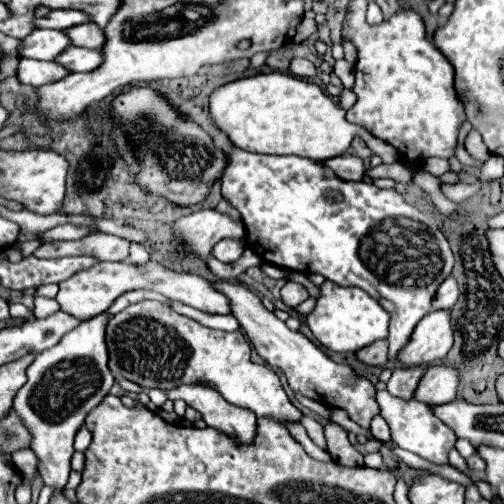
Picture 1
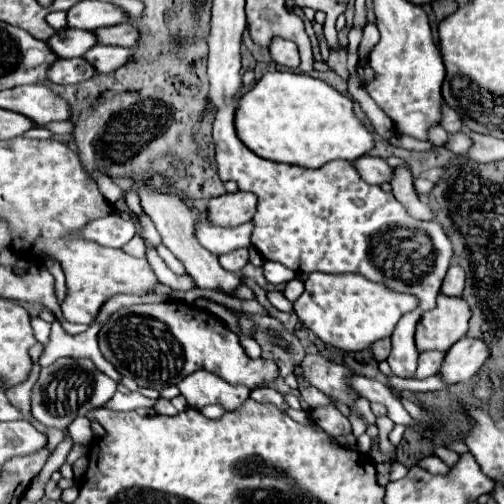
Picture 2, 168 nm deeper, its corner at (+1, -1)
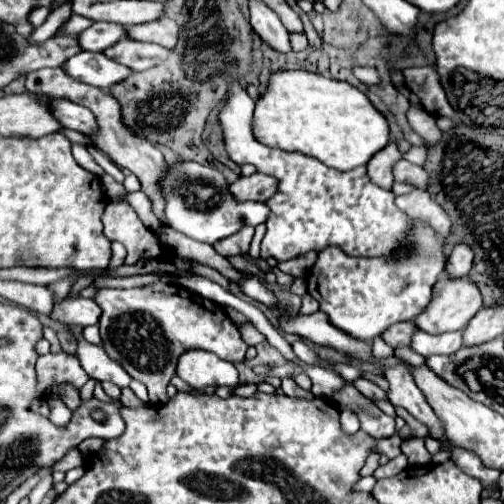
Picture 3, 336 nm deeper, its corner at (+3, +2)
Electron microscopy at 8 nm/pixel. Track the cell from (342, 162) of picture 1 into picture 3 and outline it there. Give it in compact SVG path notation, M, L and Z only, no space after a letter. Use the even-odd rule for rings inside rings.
M401 159L393 165L393 177L395 177L395 181L413 183L415 187L421 187L421 189L427 187L427 171L419 165L405 161L405 159Z

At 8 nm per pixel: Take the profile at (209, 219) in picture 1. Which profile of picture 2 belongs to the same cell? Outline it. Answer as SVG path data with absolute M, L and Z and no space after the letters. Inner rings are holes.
M237 190L233 194L223 194L209 200L207 212L211 222L219 226L239 226L253 218L257 208L257 196L253 192Z

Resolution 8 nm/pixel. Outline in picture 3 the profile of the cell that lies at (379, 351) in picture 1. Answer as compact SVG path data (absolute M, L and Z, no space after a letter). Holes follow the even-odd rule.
M405 321L405 323L397 323L397 325L391 325L383 335L381 339L391 345L393 349L397 347L407 347L411 343L411 335L415 333L415 325L411 321Z

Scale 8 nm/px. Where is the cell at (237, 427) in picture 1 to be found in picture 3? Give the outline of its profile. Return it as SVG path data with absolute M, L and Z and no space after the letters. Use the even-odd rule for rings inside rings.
M187 351L179 359L177 375L193 389L205 387L237 387L239 373L233 363L205 351Z

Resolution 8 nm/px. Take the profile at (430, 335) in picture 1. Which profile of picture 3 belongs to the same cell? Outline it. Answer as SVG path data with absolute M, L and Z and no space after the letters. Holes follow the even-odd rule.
M443 272L433 287L433 297L431 297L425 313L417 315L413 319L413 323L417 325L419 331L425 331L429 335L449 333L449 331L461 331L469 323L469 319L481 309L481 305L483 305L481 293L475 287L475 283L469 281L469 277L451 279L446 272Z

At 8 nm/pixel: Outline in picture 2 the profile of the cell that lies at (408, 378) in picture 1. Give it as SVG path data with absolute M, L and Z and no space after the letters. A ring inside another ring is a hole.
M439 350L419 352L419 366L417 366L415 378L423 380L423 378L433 376L435 372L439 372L439 368L443 364L443 358L445 358L445 352L439 352Z

